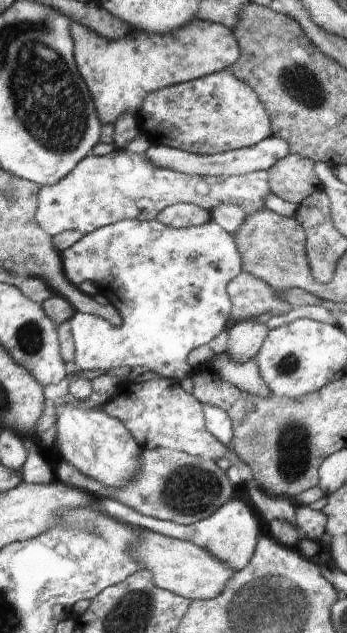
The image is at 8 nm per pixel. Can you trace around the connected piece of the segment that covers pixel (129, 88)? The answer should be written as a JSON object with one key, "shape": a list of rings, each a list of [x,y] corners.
{"shape":[[[200,19],[172,34],[149,35],[131,30],[128,36],[117,41],[105,40],[75,22],[68,28],[73,38],[75,64],[87,82],[103,125],[114,125],[123,113],[137,115],[144,99],[154,91],[228,70],[240,58],[240,49],[231,30]]]}

